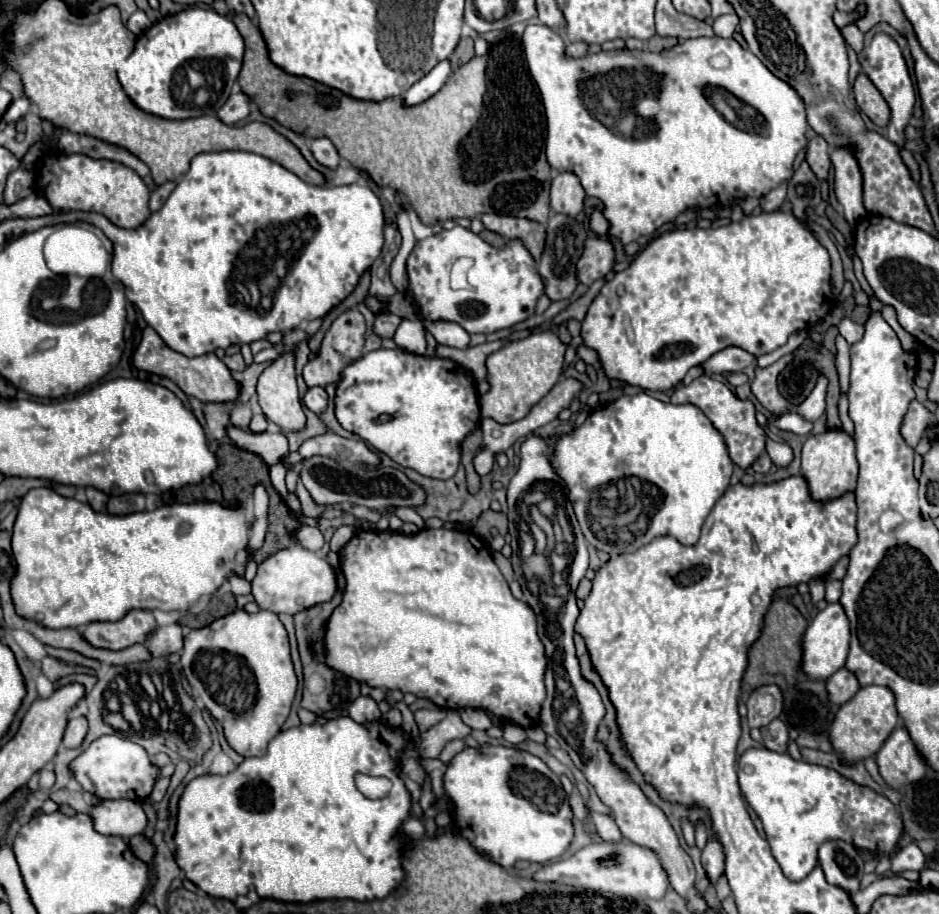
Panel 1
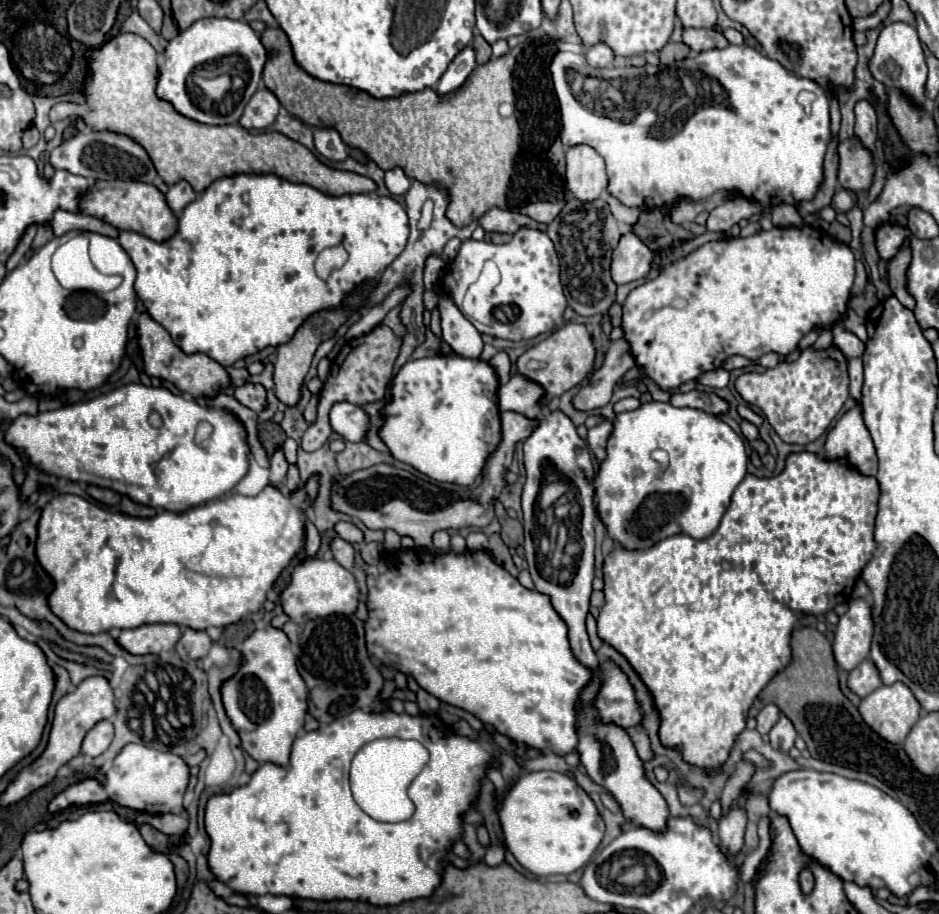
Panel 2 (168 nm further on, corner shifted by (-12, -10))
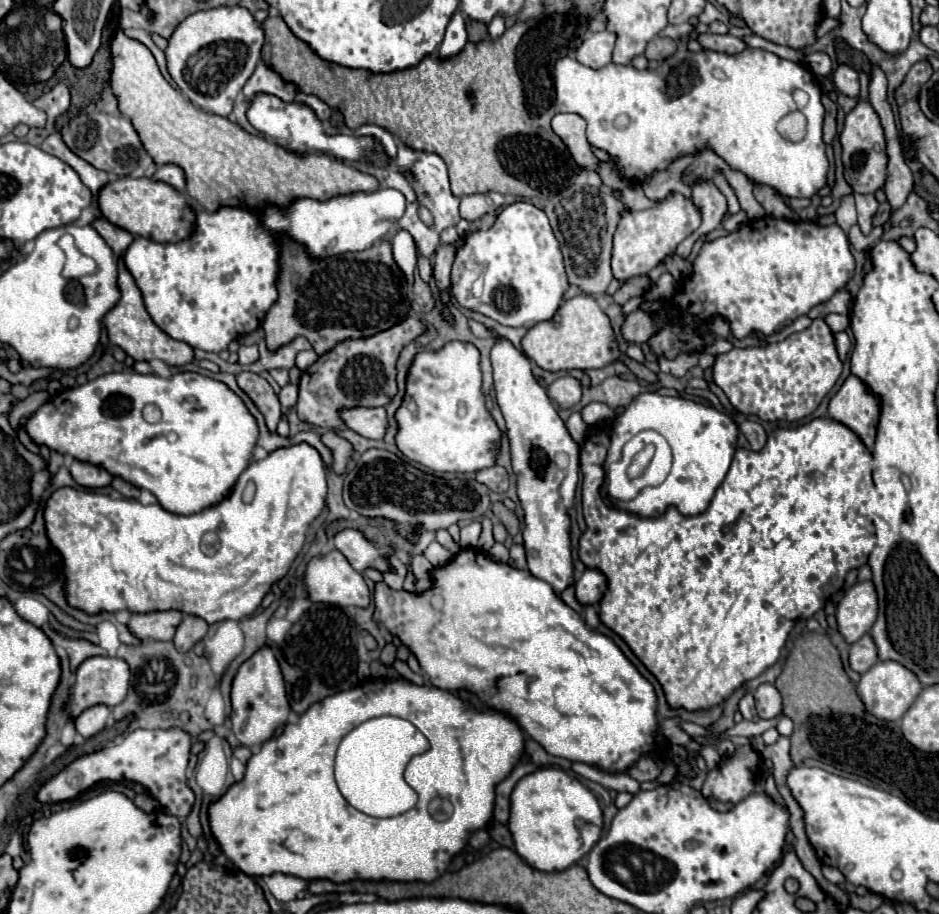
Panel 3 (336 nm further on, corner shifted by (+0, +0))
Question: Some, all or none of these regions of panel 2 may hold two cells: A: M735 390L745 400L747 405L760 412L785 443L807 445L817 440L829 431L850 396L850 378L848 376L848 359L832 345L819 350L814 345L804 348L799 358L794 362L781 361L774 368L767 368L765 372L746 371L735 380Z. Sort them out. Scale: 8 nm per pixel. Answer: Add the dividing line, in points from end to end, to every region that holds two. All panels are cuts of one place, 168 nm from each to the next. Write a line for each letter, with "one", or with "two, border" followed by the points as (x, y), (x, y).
A: one

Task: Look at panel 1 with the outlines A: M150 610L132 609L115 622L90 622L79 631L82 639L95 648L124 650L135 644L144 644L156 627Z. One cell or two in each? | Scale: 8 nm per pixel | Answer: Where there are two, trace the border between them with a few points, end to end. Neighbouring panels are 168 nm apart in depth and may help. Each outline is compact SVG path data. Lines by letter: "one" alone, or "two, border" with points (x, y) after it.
A: one

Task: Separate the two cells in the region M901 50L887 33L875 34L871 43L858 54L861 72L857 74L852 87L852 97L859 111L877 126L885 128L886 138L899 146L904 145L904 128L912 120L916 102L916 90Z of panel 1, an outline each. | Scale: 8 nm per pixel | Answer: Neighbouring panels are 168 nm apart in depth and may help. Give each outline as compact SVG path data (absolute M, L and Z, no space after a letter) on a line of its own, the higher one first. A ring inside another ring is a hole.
M879 33L875 34L871 43L863 47L862 52L858 54L861 71L867 74L889 105L890 120L885 128L886 138L899 146L904 145L904 128L912 120L912 110L916 102L916 90L901 50L902 48L887 33Z
M859 72L852 87L852 97L859 111L870 118L877 126L886 128L890 120L889 105L881 92L875 88L865 72Z

